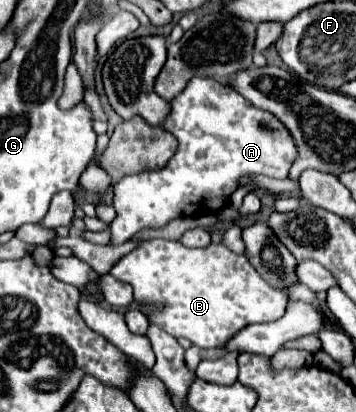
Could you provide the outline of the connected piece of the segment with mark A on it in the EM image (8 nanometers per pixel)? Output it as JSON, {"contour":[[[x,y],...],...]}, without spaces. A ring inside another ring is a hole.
{"contour":[[[193,78],[187,82],[185,90],[171,100],[171,114],[165,120],[163,128],[177,136],[179,148],[177,154],[169,160],[169,164],[155,172],[141,172],[137,176],[125,176],[115,184],[115,210],[117,216],[111,222],[111,242],[123,244],[133,238],[141,228],[161,228],[173,218],[181,216],[203,216],[215,214],[221,204],[229,200],[233,190],[237,188],[237,180],[241,174],[263,174],[269,178],[287,178],[289,168],[297,158],[297,146],[293,136],[285,128],[281,120],[277,120],[271,112],[261,110],[241,94],[233,92],[233,88],[219,84],[213,78]]]}

